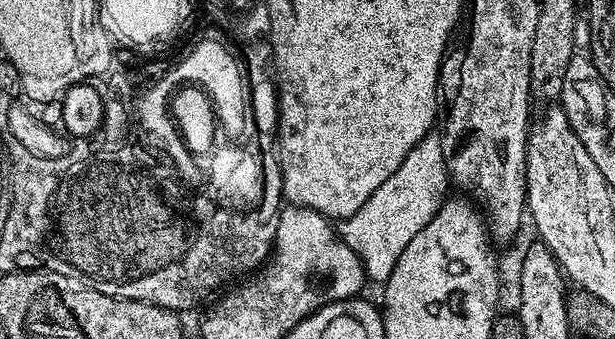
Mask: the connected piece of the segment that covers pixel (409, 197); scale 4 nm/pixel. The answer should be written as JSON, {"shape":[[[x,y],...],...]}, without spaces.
{"shape":[[[430,133],[410,153],[406,153],[406,161],[394,169],[393,175],[382,181],[378,189],[358,209],[358,213],[339,224],[338,234],[341,241],[350,245],[364,266],[365,276],[377,285],[387,283],[390,273],[394,273],[394,265],[398,265],[398,257],[402,257],[402,249],[414,241],[417,233],[438,213],[441,204],[449,194],[450,180],[448,166],[442,153],[440,135]]]}

